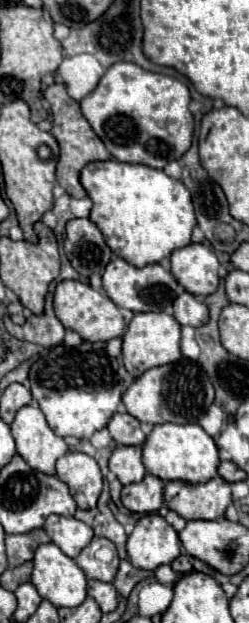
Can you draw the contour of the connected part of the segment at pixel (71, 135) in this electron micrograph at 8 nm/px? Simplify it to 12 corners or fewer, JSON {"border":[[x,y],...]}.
{"border":[[49,85],[57,183],[87,197],[81,169],[111,155],[65,85]]}

